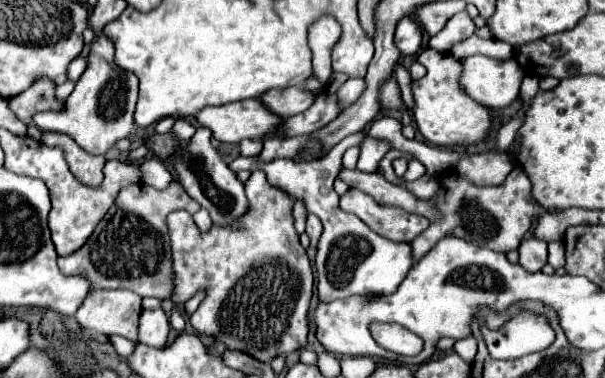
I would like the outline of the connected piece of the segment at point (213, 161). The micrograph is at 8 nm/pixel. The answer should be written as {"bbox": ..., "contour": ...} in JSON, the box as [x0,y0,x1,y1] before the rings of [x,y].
{"bbox":[172,126,248,226],"contour":[[[200,126],[198,132],[194,134],[194,138],[184,146],[184,150],[172,158],[172,166],[178,174],[178,182],[182,184],[182,188],[202,208],[206,208],[210,212],[212,222],[218,226],[228,226],[228,224],[240,220],[240,216],[244,216],[248,212],[248,198],[244,194],[244,184],[222,162],[218,150],[210,144],[210,138],[212,138],[212,130]]]}

